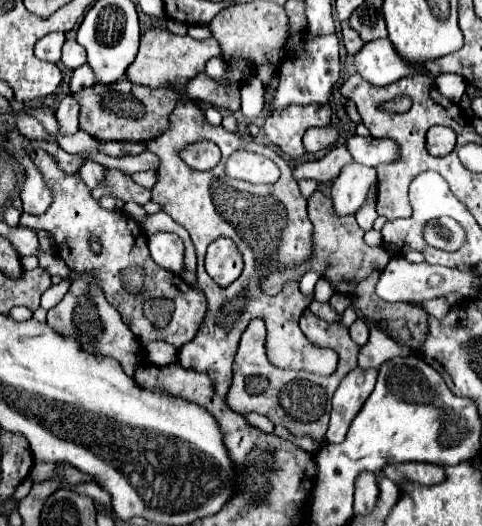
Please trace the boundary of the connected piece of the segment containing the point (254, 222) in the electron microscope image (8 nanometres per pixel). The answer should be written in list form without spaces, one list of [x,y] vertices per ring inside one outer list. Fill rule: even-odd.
[[[183,102],[179,108],[175,108],[175,114],[171,116],[171,128],[157,136],[153,142],[147,142],[147,150],[157,154],[161,160],[161,166],[157,170],[159,180],[151,190],[151,202],[159,204],[163,212],[167,212],[177,224],[181,224],[189,232],[197,252],[197,282],[207,298],[207,314],[203,318],[203,324],[197,336],[179,350],[179,364],[183,368],[199,370],[203,374],[207,372],[215,386],[215,392],[225,398],[231,386],[231,366],[239,346],[239,338],[253,318],[261,318],[265,320],[266,352],[272,364],[279,368],[331,374],[331,370],[337,368],[337,354],[333,350],[313,346],[297,326],[299,316],[309,306],[309,302],[313,302],[313,298],[305,298],[299,292],[297,282],[287,282],[277,296],[267,296],[261,290],[261,282],[263,278],[267,278],[267,274],[283,266],[299,266],[307,262],[313,254],[313,224],[307,216],[307,198],[303,198],[303,194],[299,192],[293,170],[287,166],[287,162],[269,146],[261,146],[255,142],[245,144],[237,134],[227,132],[223,126],[209,126],[203,110],[195,102]],[[203,138],[215,142],[223,154],[221,162],[207,172],[193,170],[179,158],[179,152],[185,146]],[[241,148],[271,158],[279,166],[281,178],[273,185],[253,185],[235,178],[231,178],[231,182],[215,182],[225,176],[227,158]],[[217,238],[231,238],[245,260],[241,276],[227,288],[215,284],[213,278],[207,276],[203,266],[207,246]]]

